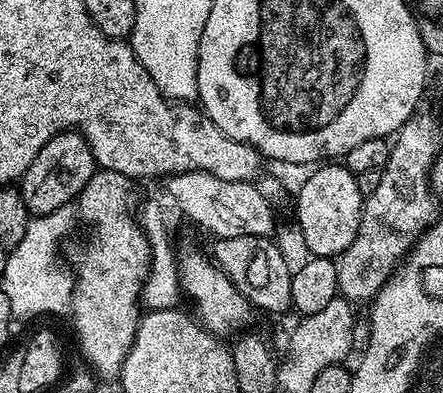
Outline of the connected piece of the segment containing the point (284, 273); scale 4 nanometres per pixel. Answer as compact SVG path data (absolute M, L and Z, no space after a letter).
M233 236L221 238L214 243L216 246L209 250L210 257L216 266L233 280L244 296L249 299L256 311L268 310L271 314L283 314L292 309L293 273L292 263L287 263L281 247L271 238L261 236Z

